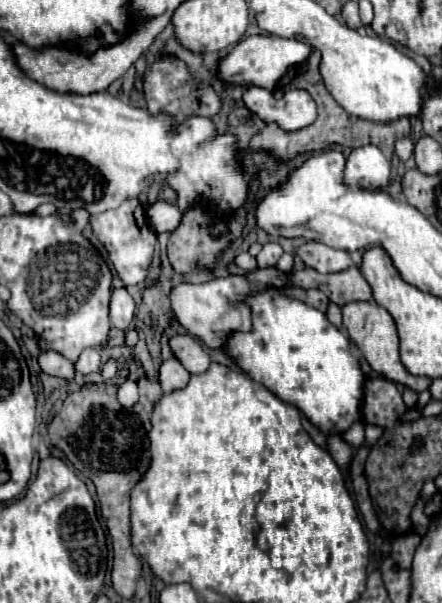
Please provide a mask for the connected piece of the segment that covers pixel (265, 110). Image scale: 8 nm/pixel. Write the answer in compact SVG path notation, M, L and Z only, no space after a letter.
M247 85L243 93L243 101L265 123L275 121L285 131L307 127L317 117L315 101L302 89L292 89L284 94L284 99L275 99L269 89Z

